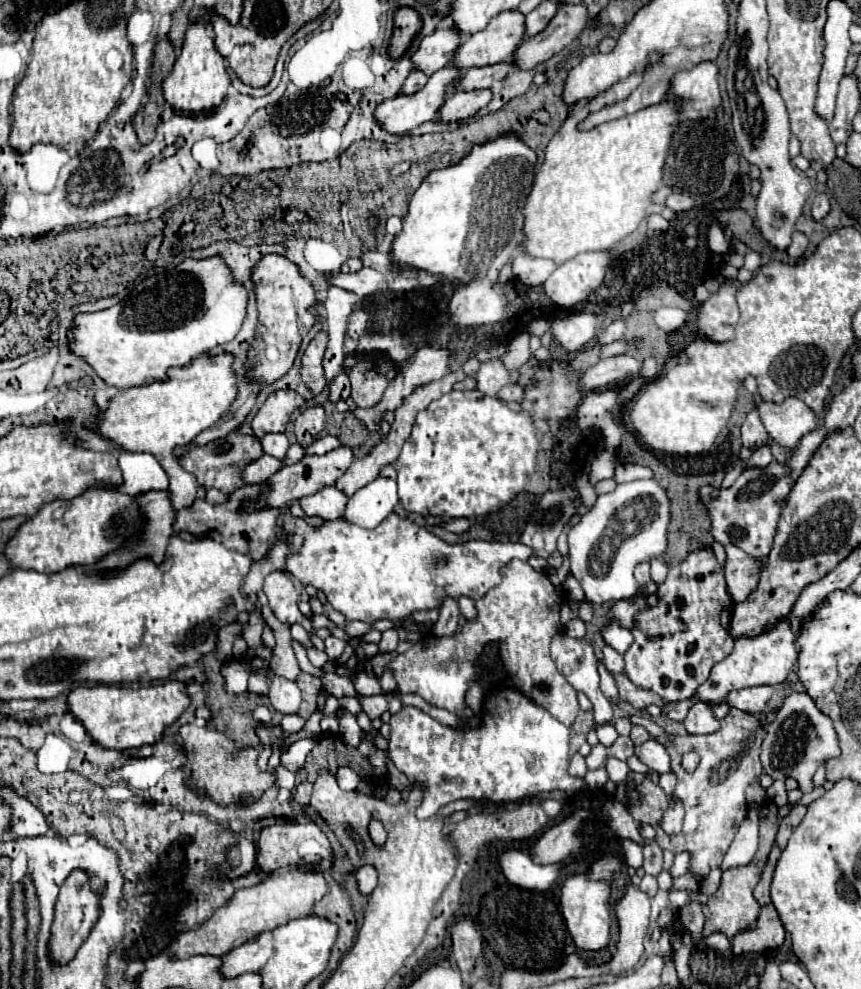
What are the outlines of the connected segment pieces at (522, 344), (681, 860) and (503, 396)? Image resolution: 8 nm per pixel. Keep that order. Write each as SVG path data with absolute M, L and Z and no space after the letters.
M520 333L518 337L512 339L512 343L508 345L506 355L502 357L502 365L512 373L516 369L520 369L528 359L530 359L530 345L528 345L530 335L528 333Z
M678 853L676 859L674 859L674 865L670 869L670 875L672 877L680 877L688 871L688 861L690 861L690 855L688 853Z
M508 385L508 387L502 387L496 397L498 397L500 401L506 401L506 403L510 403L510 401L522 403L522 395L524 395L524 391L522 391L518 385Z

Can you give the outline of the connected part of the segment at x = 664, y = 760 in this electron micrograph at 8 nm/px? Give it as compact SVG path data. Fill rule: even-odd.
M654 739L638 745L638 759L642 763L646 763L656 773L668 773L670 771L670 757L668 757L666 749Z

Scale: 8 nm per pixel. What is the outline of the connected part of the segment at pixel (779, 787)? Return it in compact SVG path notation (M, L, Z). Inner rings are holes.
M775 780L773 784L766 790L767 794L772 794L773 801L778 807L788 803L787 790L785 783L780 780Z

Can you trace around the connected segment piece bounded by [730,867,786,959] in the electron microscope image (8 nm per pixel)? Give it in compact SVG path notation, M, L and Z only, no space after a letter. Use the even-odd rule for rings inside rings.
M766 867L760 883L754 889L754 897L760 903L760 917L756 931L744 931L732 937L730 945L730 959L736 959L746 953L762 953L764 949L778 949L784 943L786 931L778 919L778 913L770 901L770 881L772 881L774 867Z

